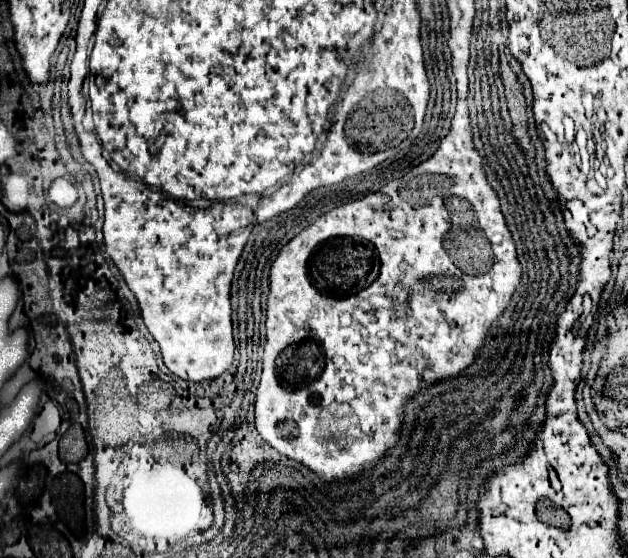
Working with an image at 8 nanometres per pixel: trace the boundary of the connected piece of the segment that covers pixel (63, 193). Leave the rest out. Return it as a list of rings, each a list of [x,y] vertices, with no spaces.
[[[55,177],[49,187],[49,199],[61,209],[71,207],[79,199],[75,181],[69,181],[67,177]]]

